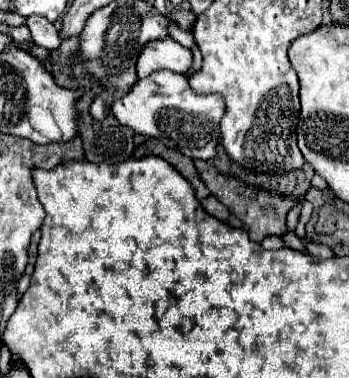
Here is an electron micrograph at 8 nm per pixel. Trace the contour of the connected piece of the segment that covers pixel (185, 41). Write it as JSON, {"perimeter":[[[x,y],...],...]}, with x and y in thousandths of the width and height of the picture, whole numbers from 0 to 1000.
{"perimeter":[[[493,61],[490,71],[484,71],[484,90],[496,106],[542,130],[547,130],[559,116],[550,82],[521,79],[501,61]]]}

